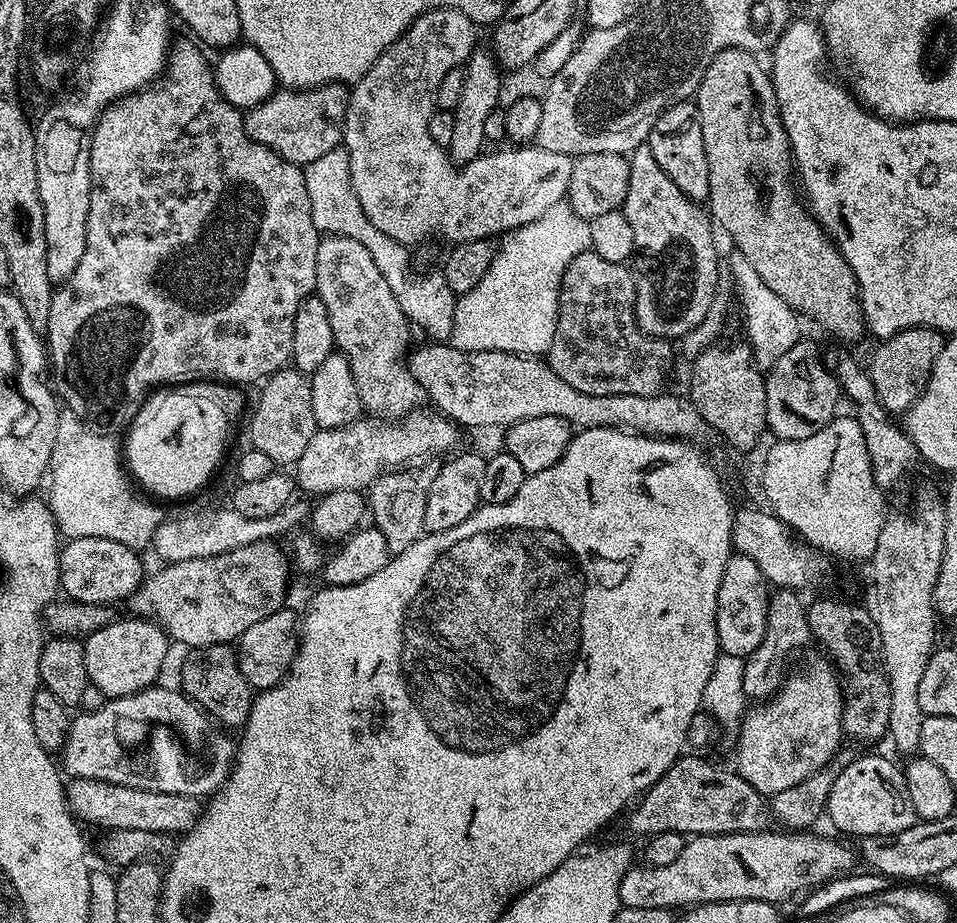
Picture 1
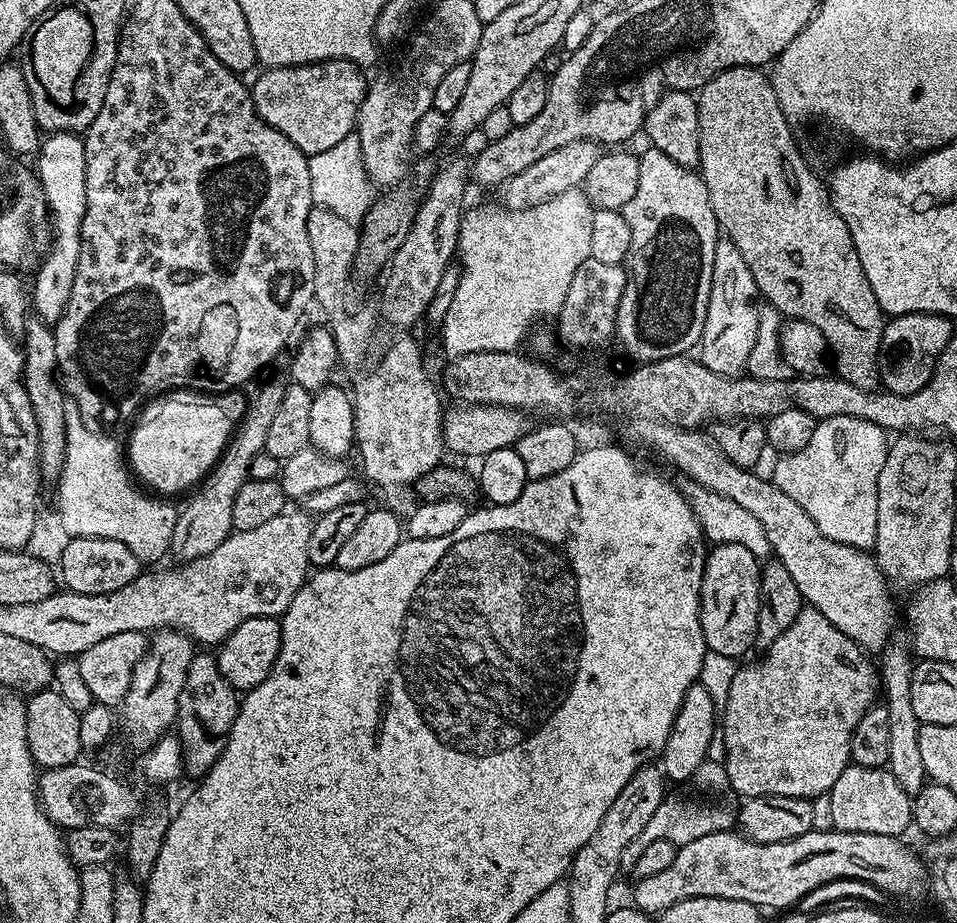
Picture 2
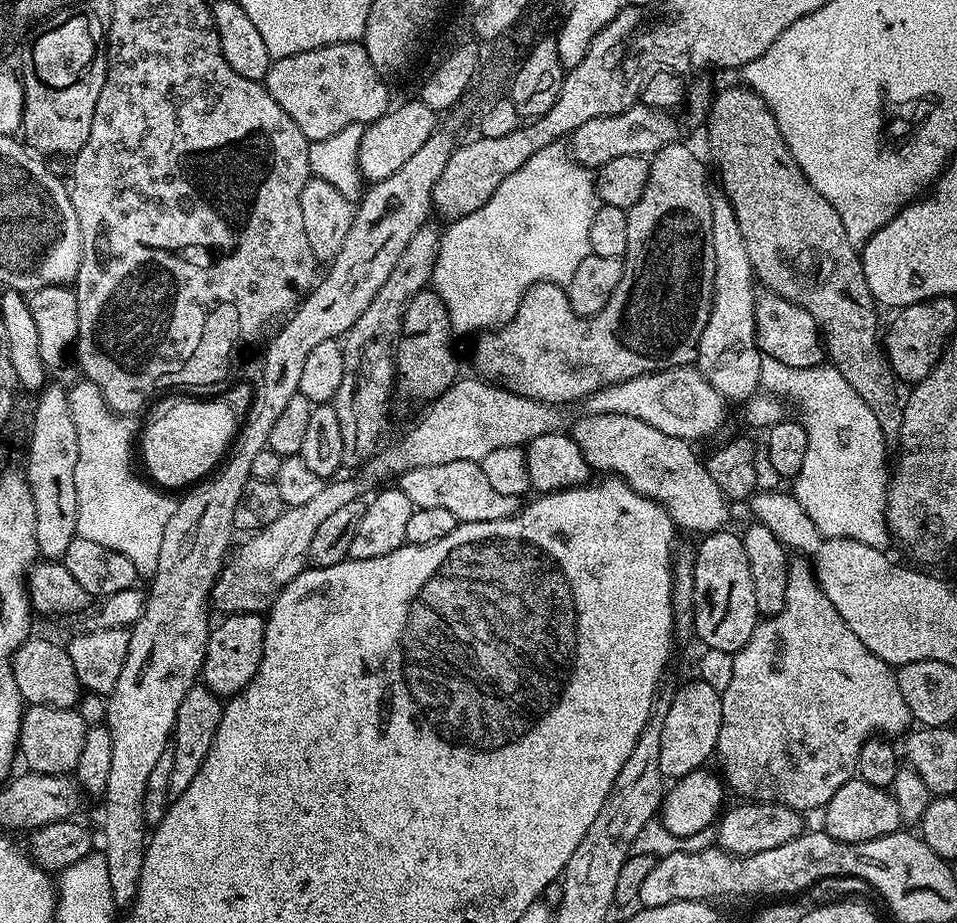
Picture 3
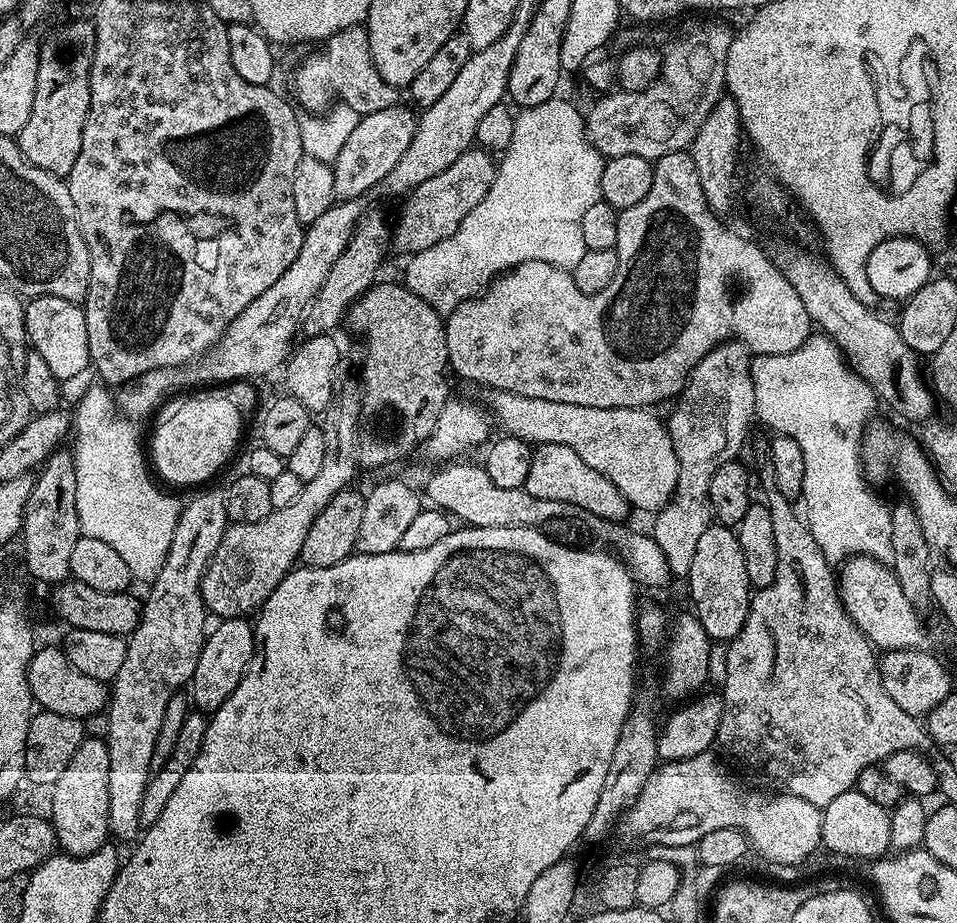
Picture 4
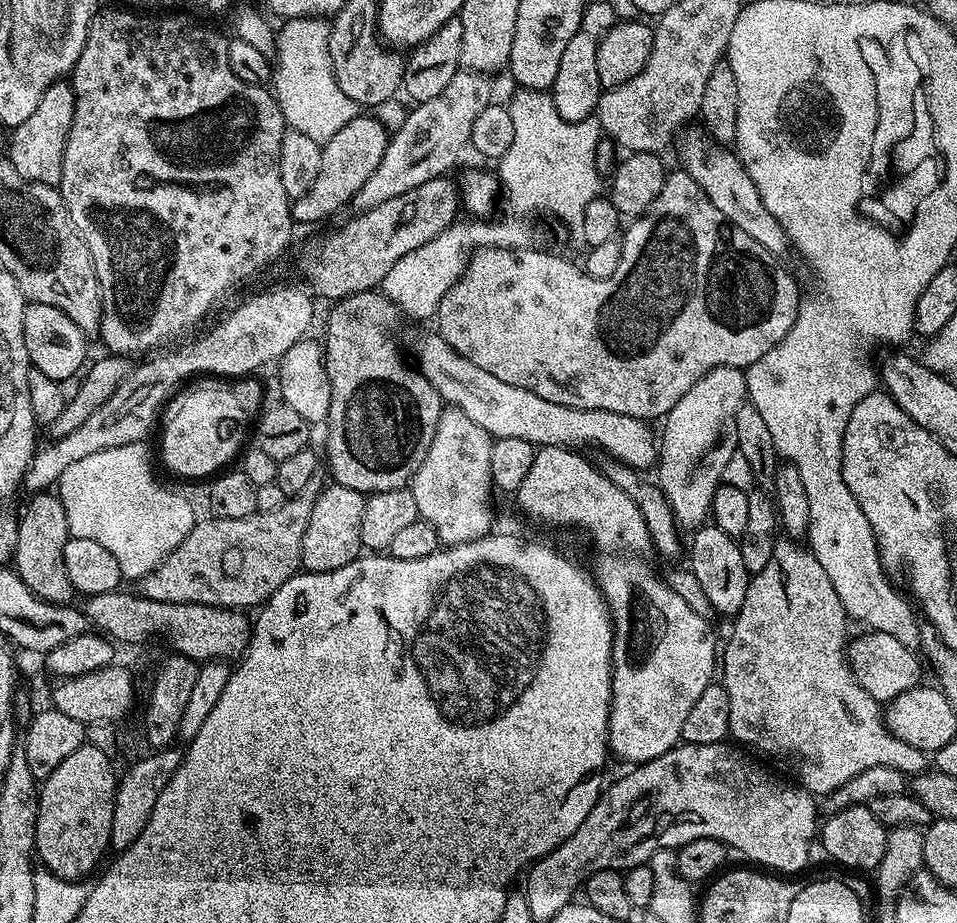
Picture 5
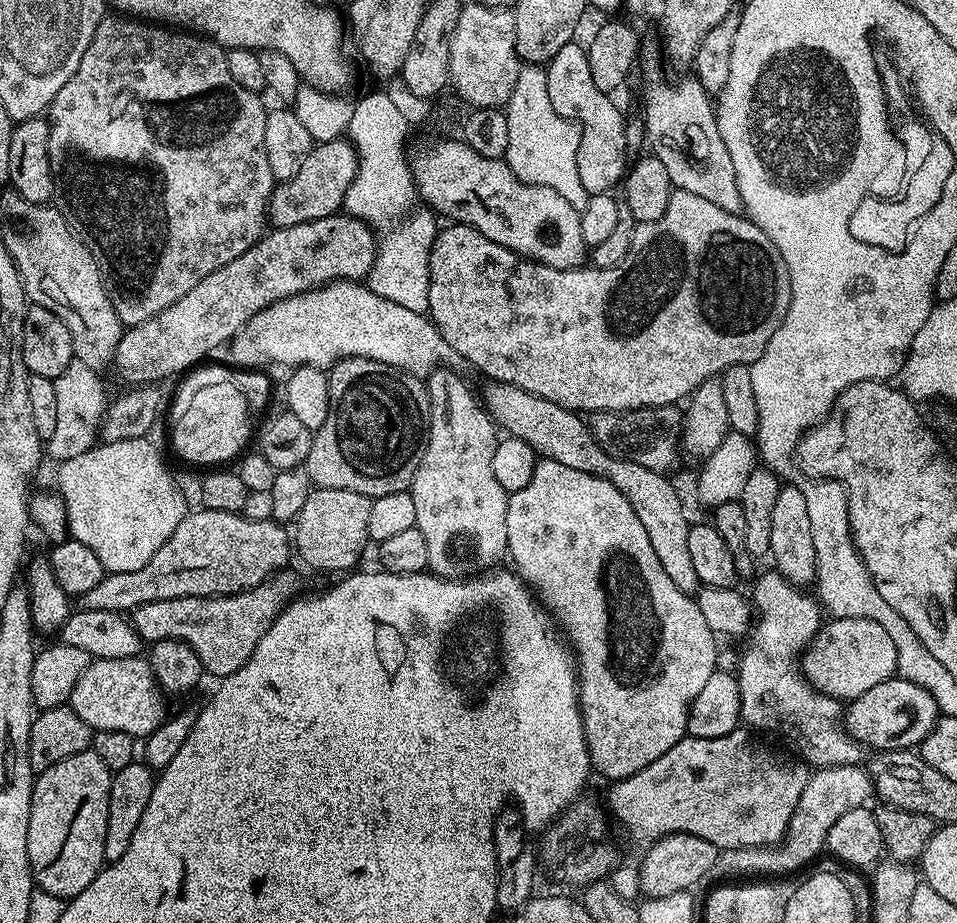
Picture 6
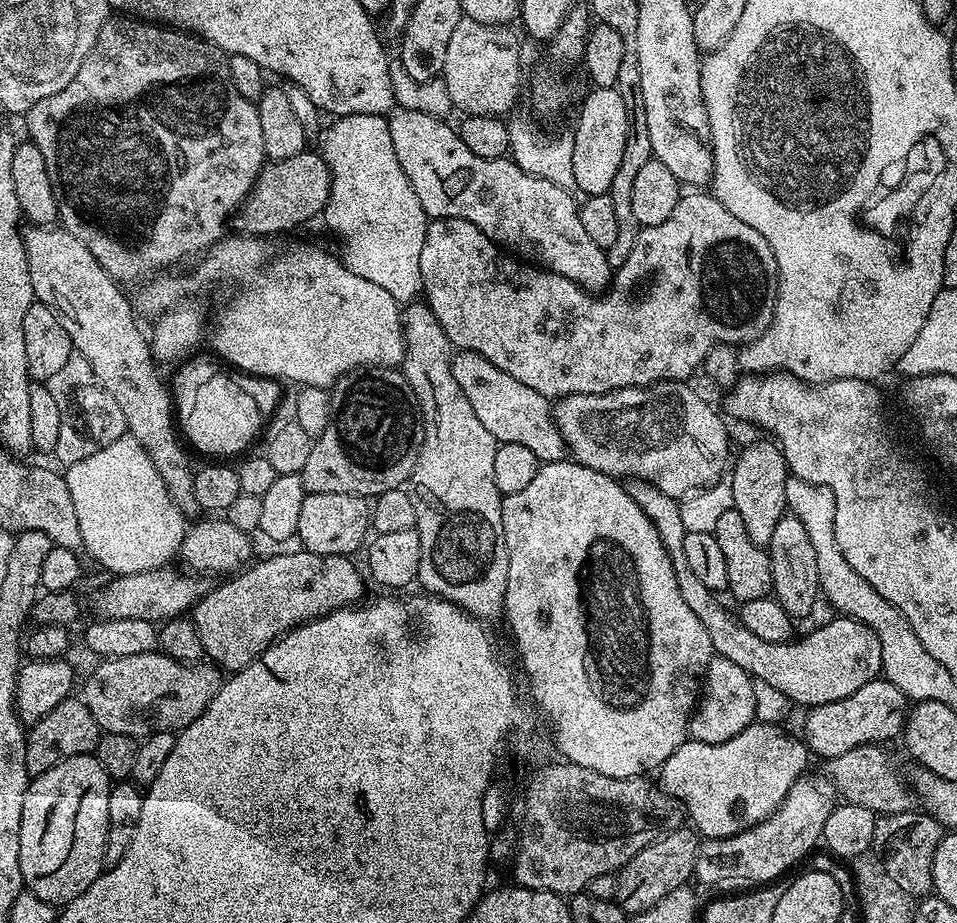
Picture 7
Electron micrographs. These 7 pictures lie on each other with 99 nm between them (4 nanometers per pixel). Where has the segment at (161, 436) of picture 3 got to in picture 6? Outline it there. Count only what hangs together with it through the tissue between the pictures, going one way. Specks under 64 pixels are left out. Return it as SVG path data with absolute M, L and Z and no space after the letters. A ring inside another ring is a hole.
M231 378L204 380L197 388L194 381L183 380L172 400L173 450L188 464L224 466L227 460L235 461L249 447L248 435L254 432L254 424L252 428L248 421L246 398L242 398Z

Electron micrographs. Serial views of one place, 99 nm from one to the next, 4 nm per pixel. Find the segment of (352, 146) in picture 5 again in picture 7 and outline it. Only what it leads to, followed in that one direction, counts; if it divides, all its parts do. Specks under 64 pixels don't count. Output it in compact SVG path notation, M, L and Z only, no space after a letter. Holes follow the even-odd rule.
M305 150L294 154L294 158L265 163L250 194L238 209L235 227L237 224L241 233L261 238L276 236L291 228L300 228L307 220L312 220L315 216L317 219L323 213L328 204L331 185L332 175L319 151Z

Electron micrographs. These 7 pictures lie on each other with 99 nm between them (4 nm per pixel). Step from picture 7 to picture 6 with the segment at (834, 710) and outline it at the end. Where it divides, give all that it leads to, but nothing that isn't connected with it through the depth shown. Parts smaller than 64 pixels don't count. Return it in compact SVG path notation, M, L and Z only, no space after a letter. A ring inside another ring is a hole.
M893 678L878 682L878 686L866 690L866 694L851 701L842 719L848 733L864 745L865 749L882 753L915 749L926 738L926 734L930 734L941 715L940 707L934 702L934 698L930 698L930 694L926 694L926 690L922 690L922 686Z

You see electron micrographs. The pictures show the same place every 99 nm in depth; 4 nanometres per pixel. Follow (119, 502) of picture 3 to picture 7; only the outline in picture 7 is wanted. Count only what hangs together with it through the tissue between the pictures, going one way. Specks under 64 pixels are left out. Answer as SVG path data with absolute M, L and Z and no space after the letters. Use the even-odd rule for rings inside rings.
M125 434L110 446L105 446L90 458L69 463L63 473L70 498L74 498L74 510L78 513L78 526L82 526L83 551L89 552L106 571L116 576L149 572L152 568L163 568L171 556L180 551L186 531L186 517L170 498L162 474L154 466L150 454L131 434Z

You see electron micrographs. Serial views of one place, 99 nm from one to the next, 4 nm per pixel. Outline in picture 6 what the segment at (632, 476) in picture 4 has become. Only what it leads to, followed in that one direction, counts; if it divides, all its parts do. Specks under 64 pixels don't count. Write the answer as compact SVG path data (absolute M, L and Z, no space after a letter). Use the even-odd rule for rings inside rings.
M336 280L333 284L326 284L322 288L311 288L309 292L303 292L302 294L298 294L297 296L291 296L290 298L286 298L285 300L279 300L278 302L274 302L270 306L266 306L261 312L258 314L254 314L254 318L250 318L250 322L246 322L243 328L240 329L239 332L236 333L235 336L232 337L230 341L230 349L232 348L232 360L236 363L236 366L239 366L244 370L256 370L261 366L268 366L264 364L288 364L287 366L291 366L292 368L300 368L304 364L306 366L314 366L315 368L329 369L332 365L338 363L339 360L345 360L346 358L350 358L351 356L365 356L366 358L370 358L374 362L382 362L383 364L389 364L390 366L394 366L398 370L402 370L406 374L410 374L414 378L418 378L422 381L427 381L428 375L432 372L435 372L436 369L446 367L453 370L459 369L461 367L462 361L460 355L456 353L454 350L454 346L450 346L450 342L446 342L446 338L442 338L442 334L436 329L436 325L432 323L431 319L423 312L415 312L414 310L406 310L406 306L398 306L398 302L390 302L390 298L382 298L382 294L374 294L374 290L370 290L367 286L367 283L357 282L355 280Z

